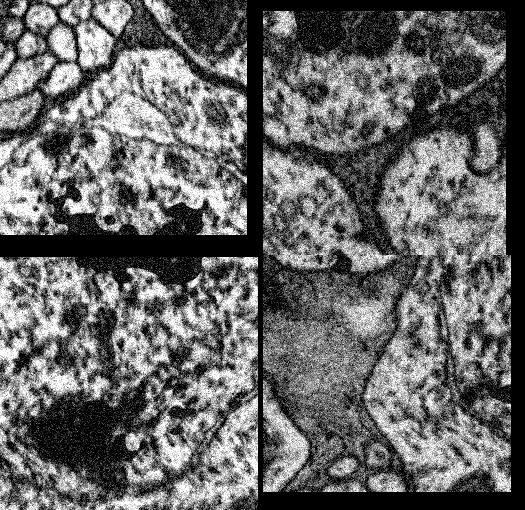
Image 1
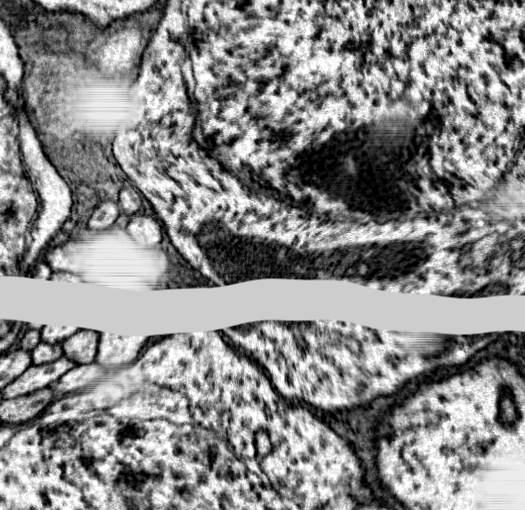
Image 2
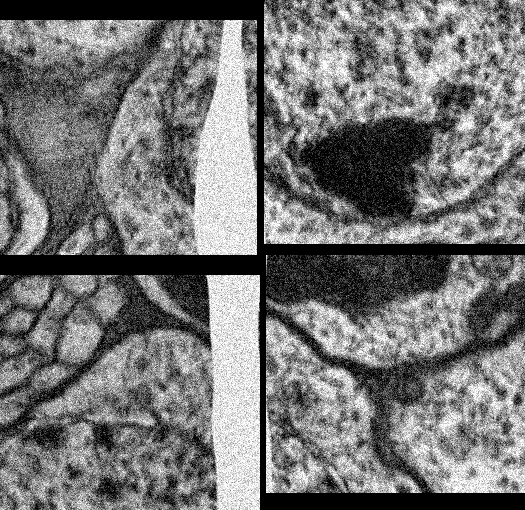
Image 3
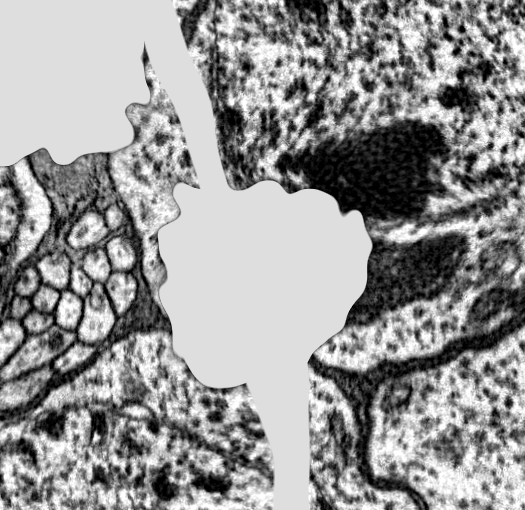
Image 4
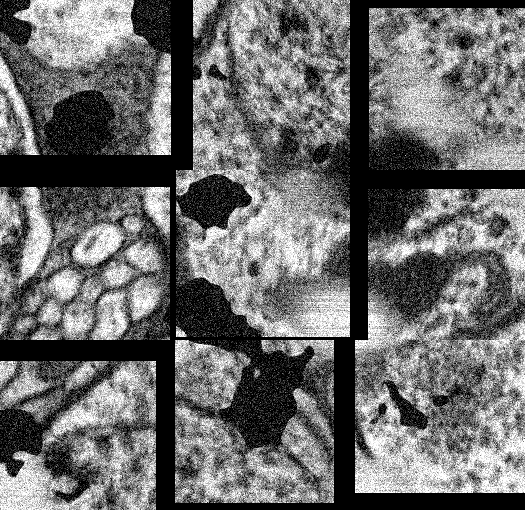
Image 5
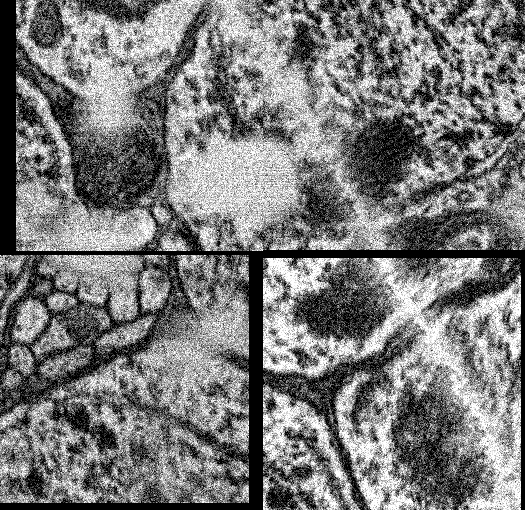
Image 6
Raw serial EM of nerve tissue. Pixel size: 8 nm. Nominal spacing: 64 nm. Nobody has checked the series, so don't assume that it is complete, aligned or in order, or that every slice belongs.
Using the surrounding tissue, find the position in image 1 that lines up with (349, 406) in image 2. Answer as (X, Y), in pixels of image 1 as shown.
(348, 146)

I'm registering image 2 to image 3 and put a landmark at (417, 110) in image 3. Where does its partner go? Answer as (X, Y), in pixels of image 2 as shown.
(411, 107)

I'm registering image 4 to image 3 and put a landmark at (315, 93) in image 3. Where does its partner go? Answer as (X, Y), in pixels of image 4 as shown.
(322, 106)

